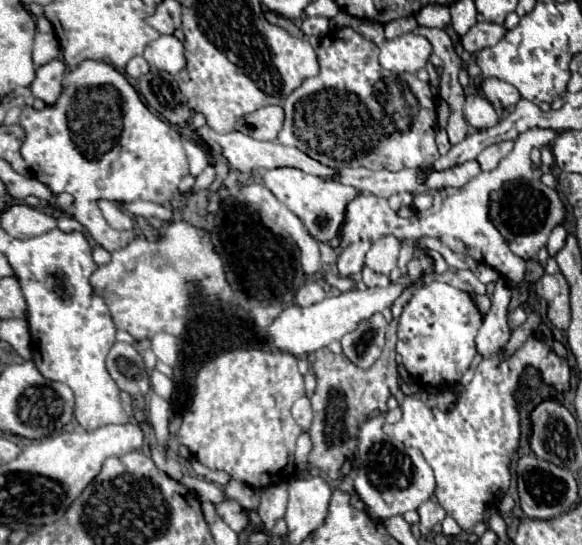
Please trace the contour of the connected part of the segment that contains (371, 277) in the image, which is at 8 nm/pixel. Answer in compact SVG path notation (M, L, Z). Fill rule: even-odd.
M364 267L364 269L362 269L362 279L364 279L366 287L376 287L376 285L386 287L386 285L390 283L390 277L386 277L386 275L378 275L378 273L370 271L368 267Z

